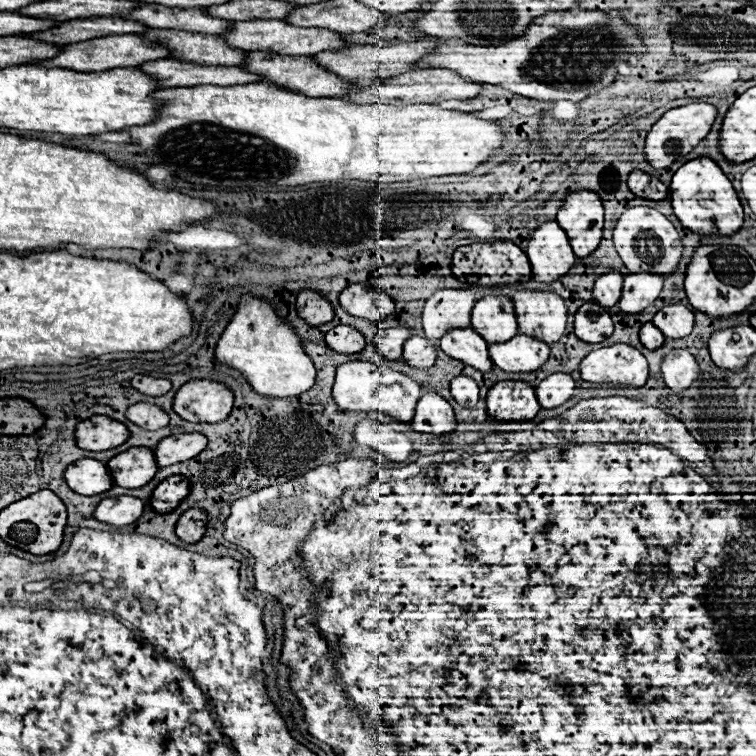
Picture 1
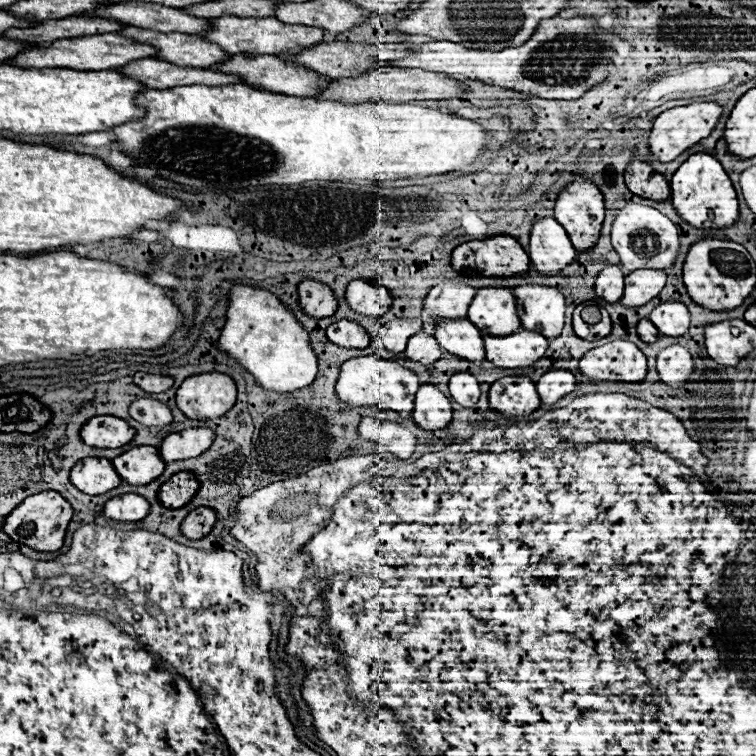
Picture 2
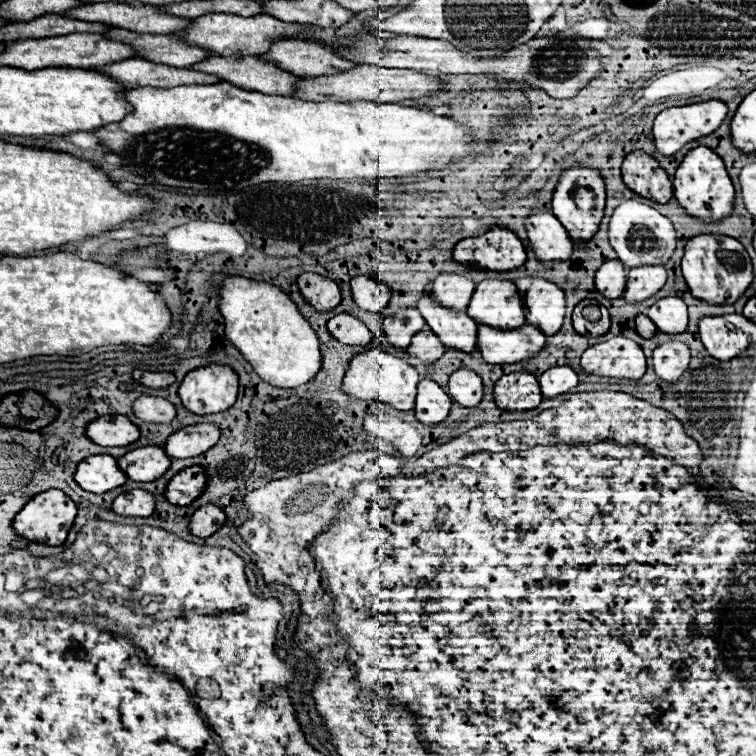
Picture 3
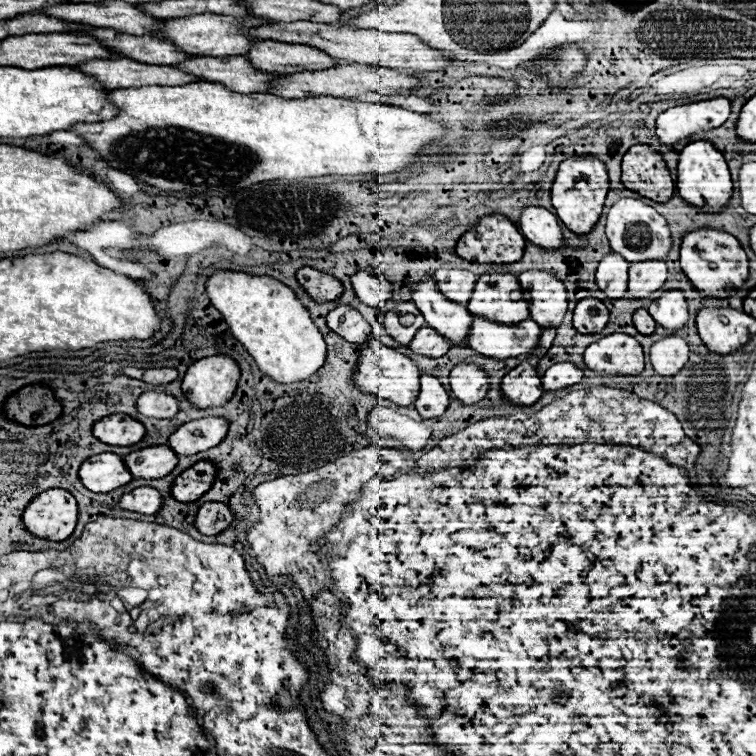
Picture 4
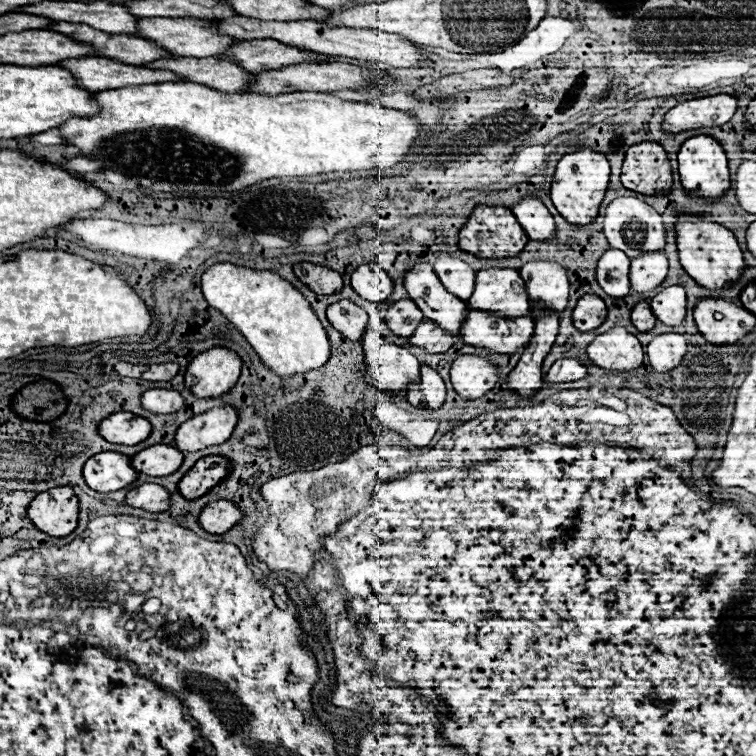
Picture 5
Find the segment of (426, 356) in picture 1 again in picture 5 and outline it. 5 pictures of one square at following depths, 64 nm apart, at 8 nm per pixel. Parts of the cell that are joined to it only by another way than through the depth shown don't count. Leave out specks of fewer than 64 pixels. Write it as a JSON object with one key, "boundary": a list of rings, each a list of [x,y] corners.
{"boundary":[[[422,320],[414,334],[410,336],[410,344],[426,348],[426,352],[446,352],[456,342],[456,334],[442,330],[432,320]]]}

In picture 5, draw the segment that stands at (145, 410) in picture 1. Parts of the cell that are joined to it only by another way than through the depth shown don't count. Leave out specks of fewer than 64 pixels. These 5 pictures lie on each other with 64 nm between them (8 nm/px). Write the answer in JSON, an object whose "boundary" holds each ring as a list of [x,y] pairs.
{"boundary":[[[152,388],[142,394],[142,406],[156,414],[172,414],[184,406],[184,398],[172,388]]]}

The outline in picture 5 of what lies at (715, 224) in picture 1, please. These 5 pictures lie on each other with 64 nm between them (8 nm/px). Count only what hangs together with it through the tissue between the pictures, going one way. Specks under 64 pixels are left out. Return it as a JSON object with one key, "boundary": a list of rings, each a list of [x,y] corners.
{"boundary":[[[712,136],[688,138],[680,152],[680,180],[688,192],[714,200],[726,194],[730,188],[728,162],[724,148]]]}

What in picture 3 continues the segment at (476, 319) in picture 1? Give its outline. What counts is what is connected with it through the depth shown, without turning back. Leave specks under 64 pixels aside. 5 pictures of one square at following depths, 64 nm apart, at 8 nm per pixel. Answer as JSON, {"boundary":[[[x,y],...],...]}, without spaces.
{"boundary":[[[498,278],[476,284],[466,312],[478,324],[492,324],[494,328],[516,328],[516,324],[524,324],[526,320],[516,284]]]}

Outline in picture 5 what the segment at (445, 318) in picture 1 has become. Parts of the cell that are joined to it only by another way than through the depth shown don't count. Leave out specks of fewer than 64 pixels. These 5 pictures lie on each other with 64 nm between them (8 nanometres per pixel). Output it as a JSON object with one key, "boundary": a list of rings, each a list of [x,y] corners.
{"boundary":[[[442,254],[434,262],[434,270],[440,282],[444,284],[444,288],[448,288],[448,292],[452,292],[454,296],[460,296],[460,300],[468,300],[472,296],[476,272],[470,268],[470,264],[450,254]]]}

